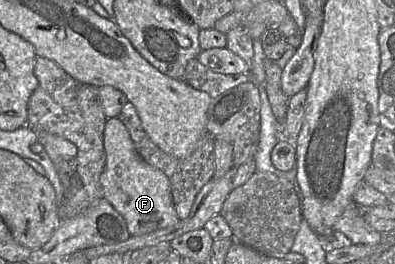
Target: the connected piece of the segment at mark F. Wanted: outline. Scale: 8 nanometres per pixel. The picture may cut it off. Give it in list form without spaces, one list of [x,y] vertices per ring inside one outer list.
[[[117,117],[107,118],[103,143],[106,162],[100,175],[101,196],[106,198],[124,217],[130,235],[144,235],[177,224],[180,219],[174,208],[168,177],[161,170],[149,165],[139,156],[129,131]]]

